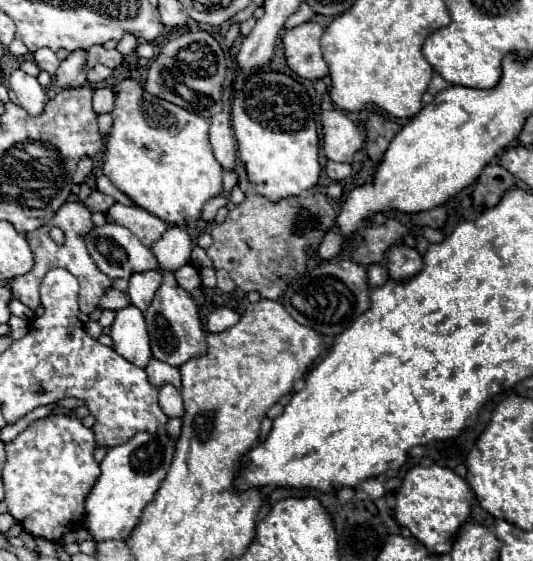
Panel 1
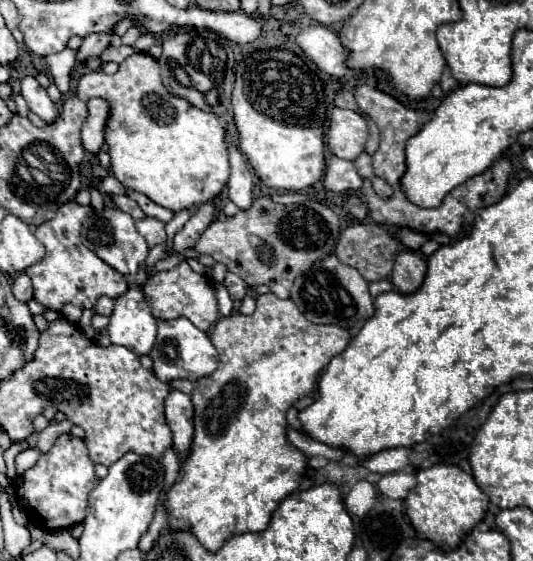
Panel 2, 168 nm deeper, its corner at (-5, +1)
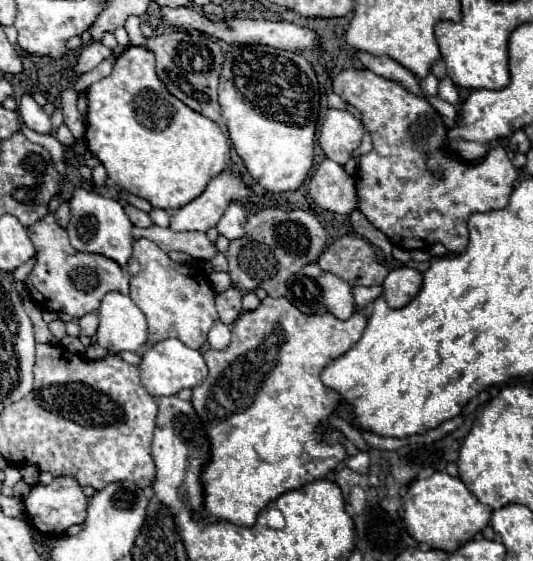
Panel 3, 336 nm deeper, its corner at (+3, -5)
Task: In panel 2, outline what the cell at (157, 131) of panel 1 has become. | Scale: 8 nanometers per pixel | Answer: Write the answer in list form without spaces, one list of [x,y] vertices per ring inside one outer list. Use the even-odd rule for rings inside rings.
[[[136,52],[128,56],[120,70],[112,76],[104,72],[88,72],[78,84],[80,98],[104,98],[110,104],[110,118],[106,122],[106,144],[108,154],[112,158],[112,174],[134,192],[146,194],[152,202],[180,212],[184,208],[192,208],[204,204],[206,200],[216,198],[216,194],[226,186],[230,176],[228,162],[228,142],[224,124],[212,112],[202,112],[192,106],[184,98],[178,98],[166,90],[160,78],[158,62],[146,54]]]

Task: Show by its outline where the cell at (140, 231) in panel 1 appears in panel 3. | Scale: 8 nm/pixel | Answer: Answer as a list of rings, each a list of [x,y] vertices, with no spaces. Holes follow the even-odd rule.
[[[138,238],[134,256],[128,262],[130,298],[148,320],[148,346],[164,338],[180,338],[190,348],[202,348],[210,326],[218,320],[214,308],[214,290],[208,284],[207,273],[187,264],[172,262],[164,250],[152,240]]]

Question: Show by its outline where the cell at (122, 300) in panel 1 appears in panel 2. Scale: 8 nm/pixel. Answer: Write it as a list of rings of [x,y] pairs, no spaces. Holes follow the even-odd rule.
[[[100,296],[98,302],[94,304],[92,312],[94,312],[94,314],[102,314],[102,316],[110,316],[110,314],[112,314],[112,306],[114,306],[114,300],[112,300],[112,298]]]

